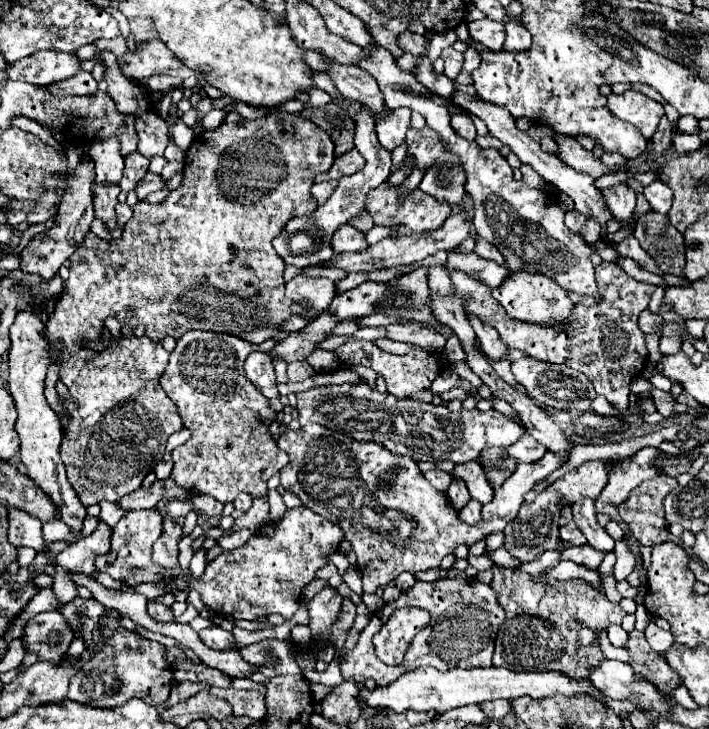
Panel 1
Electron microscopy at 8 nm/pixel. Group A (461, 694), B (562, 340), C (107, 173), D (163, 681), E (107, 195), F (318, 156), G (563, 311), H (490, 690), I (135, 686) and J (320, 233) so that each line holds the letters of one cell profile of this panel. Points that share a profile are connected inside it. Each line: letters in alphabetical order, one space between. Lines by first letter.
A H
B
C
D I
E
F
G
J

